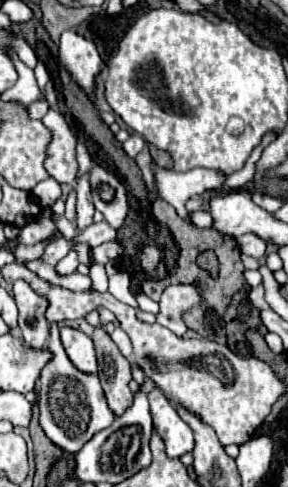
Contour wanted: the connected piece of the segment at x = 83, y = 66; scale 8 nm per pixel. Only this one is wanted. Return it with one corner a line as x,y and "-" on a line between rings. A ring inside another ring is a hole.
64,31
60,39
60,61
64,63
64,67
68,67
70,75
76,79
76,83
80,83
80,87
88,93
88,97
96,101
96,77
102,73
102,59
94,43
80,37
76,31

